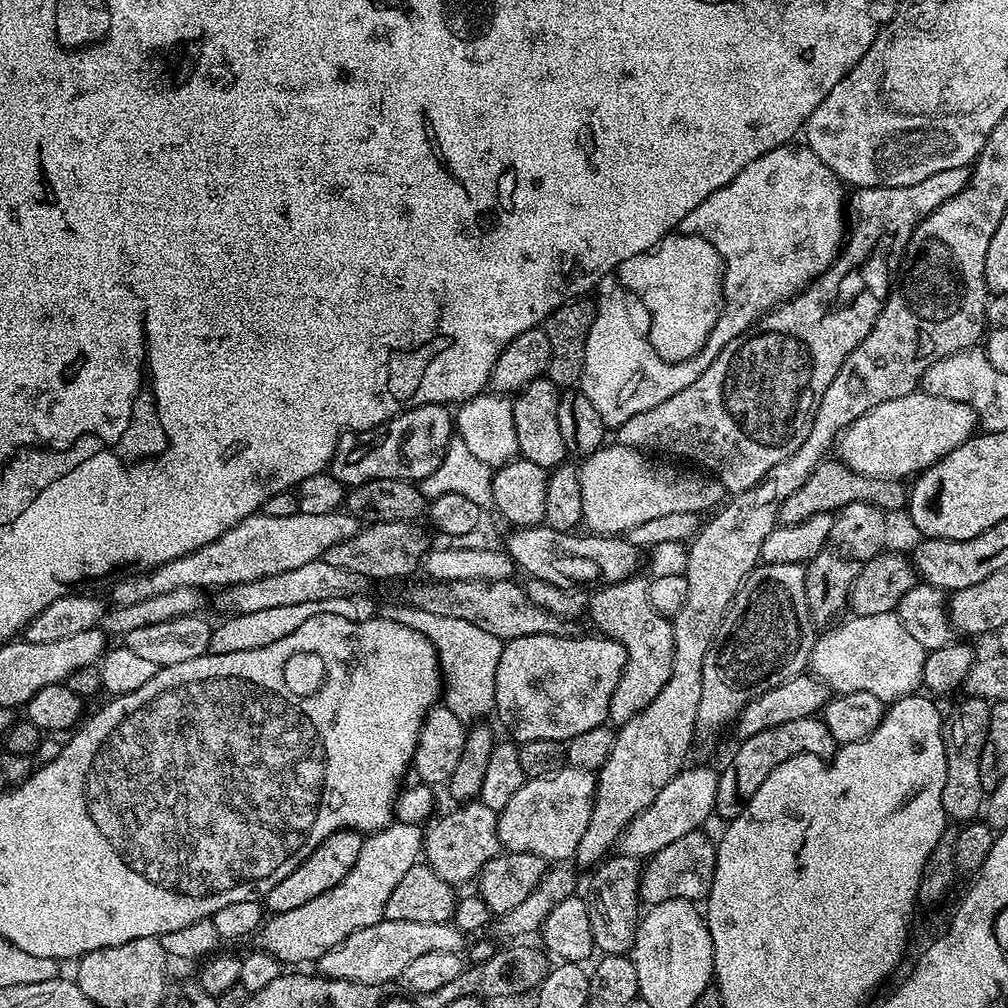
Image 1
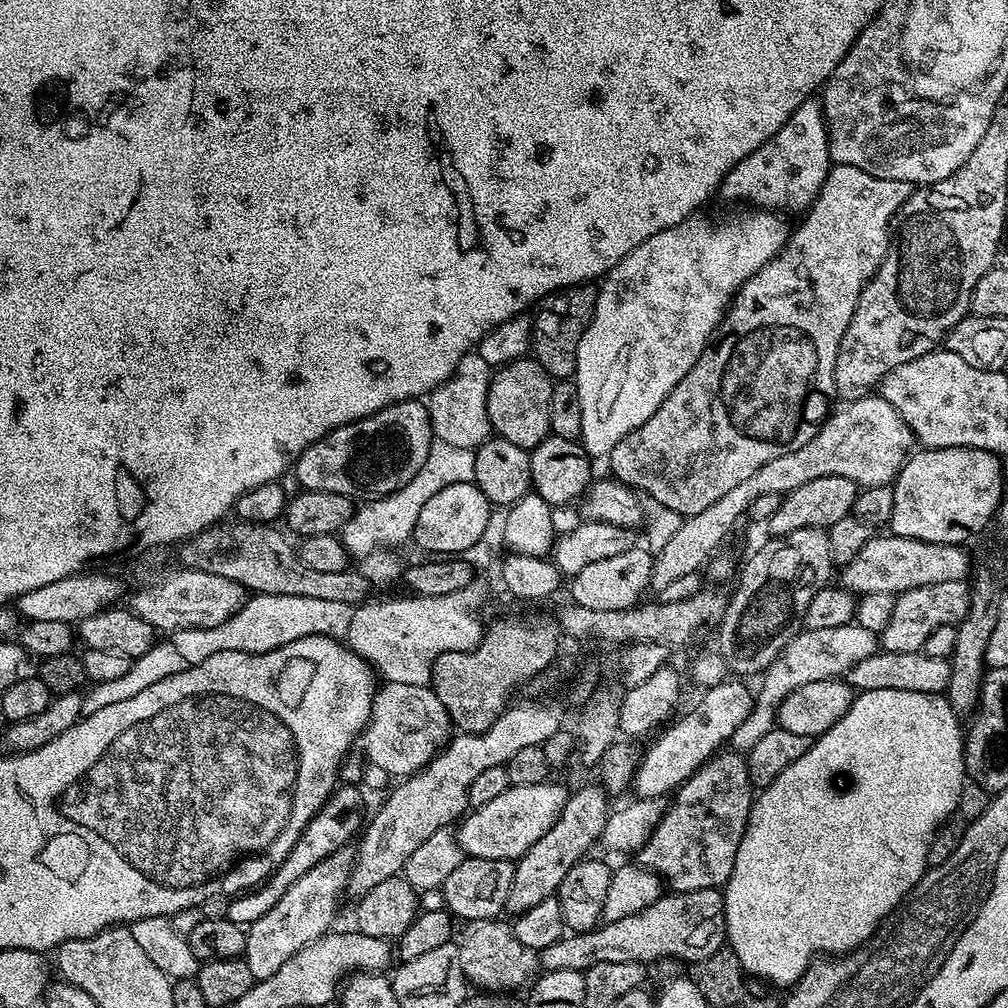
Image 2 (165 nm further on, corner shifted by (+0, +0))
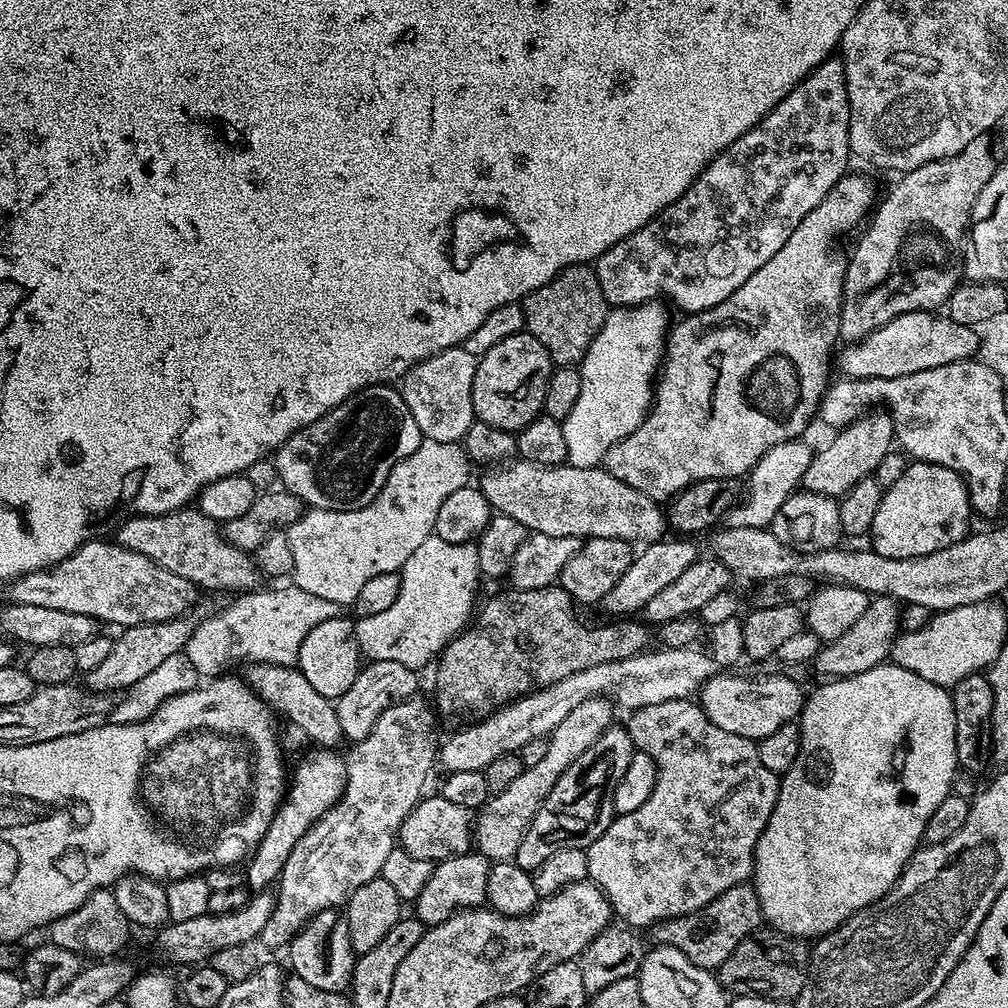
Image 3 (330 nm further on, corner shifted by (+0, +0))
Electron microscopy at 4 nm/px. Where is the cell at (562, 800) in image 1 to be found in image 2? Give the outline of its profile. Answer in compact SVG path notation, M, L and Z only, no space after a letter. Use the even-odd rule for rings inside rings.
M560 784L510 786L486 806L469 811L459 821L458 839L468 856L516 862L555 824L570 792Z

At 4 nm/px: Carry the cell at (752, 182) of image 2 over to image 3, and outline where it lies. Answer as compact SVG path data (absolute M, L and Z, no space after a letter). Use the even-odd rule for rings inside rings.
M829 58L797 88L790 90L762 122L718 153L682 198L666 206L666 210L646 222L646 226L610 246L610 250L596 259L594 267L602 294L609 305L617 308L661 300L673 309L681 308L684 314L710 310L718 306L718 302L726 302L758 266L766 266L766 262L786 246L786 238L794 234L798 222L802 222L802 218L806 218L806 214L810 214L810 210L814 210L849 171L851 156L850 98L846 92L844 61Z

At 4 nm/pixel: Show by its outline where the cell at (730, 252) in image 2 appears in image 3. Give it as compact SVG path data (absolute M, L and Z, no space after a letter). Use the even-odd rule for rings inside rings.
M663 303L638 304L626 308L613 307L602 322L590 350L584 355L578 367L582 378L582 390L578 394L578 403L564 421L566 434L567 463L579 468L595 468L610 450L622 438L634 434L638 426L648 416L654 399L654 385L662 368L666 337L670 331L669 309Z

